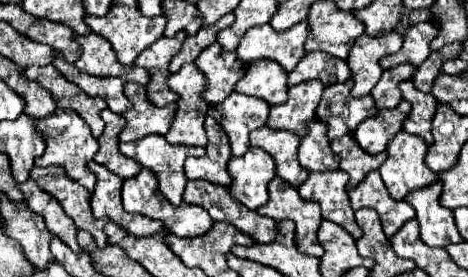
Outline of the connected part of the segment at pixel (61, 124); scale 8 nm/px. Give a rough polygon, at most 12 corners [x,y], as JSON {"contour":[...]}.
{"contour":[[76,111],[38,119],[46,151],[38,167],[62,165],[92,193],[88,161],[98,151]]}

